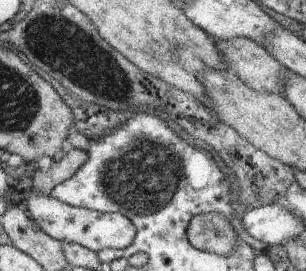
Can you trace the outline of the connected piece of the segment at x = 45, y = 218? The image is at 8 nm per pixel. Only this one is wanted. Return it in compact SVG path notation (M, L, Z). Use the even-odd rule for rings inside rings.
M31 190L29 197L24 195L18 201L45 234L64 243L80 244L97 254L103 249L127 248L135 238L132 222L121 213L100 213L83 207L72 207L36 190Z

